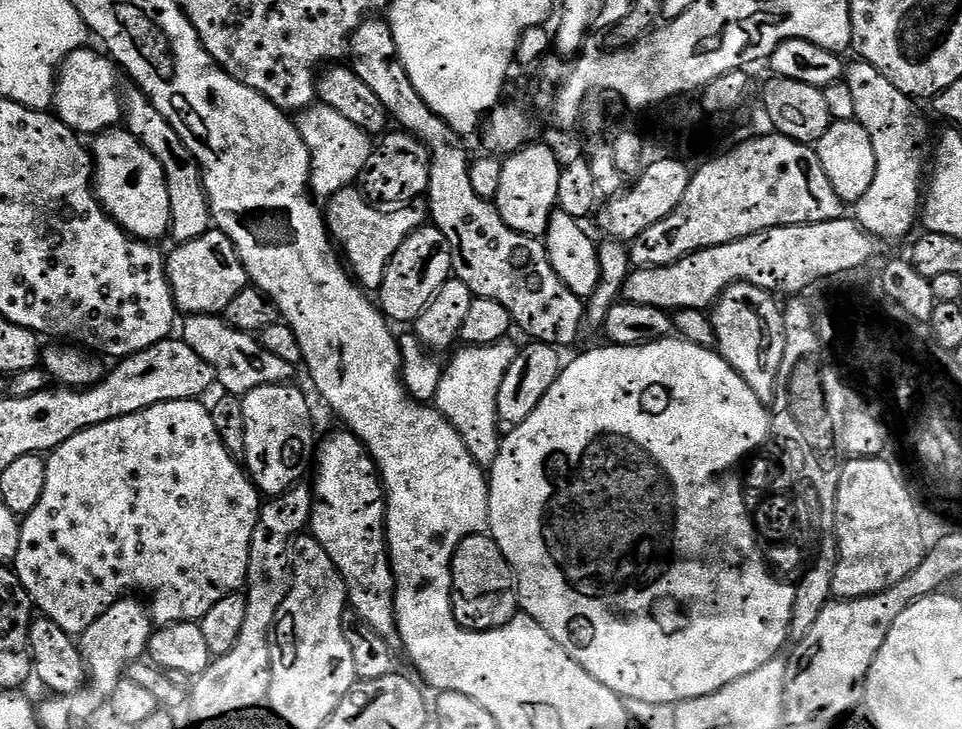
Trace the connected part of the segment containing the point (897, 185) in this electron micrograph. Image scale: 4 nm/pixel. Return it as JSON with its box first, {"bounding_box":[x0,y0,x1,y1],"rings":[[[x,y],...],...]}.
{"bounding_box":[846,62,934,241],"rings":[[[863,62],[849,63],[846,82],[854,97],[858,121],[876,144],[878,166],[870,190],[854,205],[854,219],[877,241],[900,240],[915,224],[922,212],[922,193],[926,188],[926,170],[934,156],[934,132],[913,97],[902,94],[886,74]]]}

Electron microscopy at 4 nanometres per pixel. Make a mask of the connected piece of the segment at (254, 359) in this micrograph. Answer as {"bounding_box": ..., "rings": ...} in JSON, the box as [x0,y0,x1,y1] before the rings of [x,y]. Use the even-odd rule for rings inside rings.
{"bounding_box":[182,315,294,397],"rings":[[[219,315],[214,316],[188,316],[185,319],[182,338],[198,358],[210,362],[210,366],[216,375],[216,384],[227,395],[243,397],[250,390],[258,390],[258,386],[274,386],[275,384],[287,384],[293,378],[294,365],[290,362],[282,362],[270,354],[261,346],[259,339],[251,332],[240,332],[231,328],[227,320]]]}

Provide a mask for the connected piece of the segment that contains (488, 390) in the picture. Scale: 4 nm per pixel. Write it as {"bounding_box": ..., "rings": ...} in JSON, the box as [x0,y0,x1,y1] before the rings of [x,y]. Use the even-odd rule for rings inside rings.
{"bounding_box":[434,338,518,470],"rings":[[[505,338],[493,344],[473,344],[464,346],[455,353],[456,357],[440,373],[438,390],[434,397],[434,407],[462,434],[466,450],[488,470],[498,458],[502,439],[502,429],[498,418],[498,392],[502,390],[502,378],[510,370],[518,351],[517,345]]]}

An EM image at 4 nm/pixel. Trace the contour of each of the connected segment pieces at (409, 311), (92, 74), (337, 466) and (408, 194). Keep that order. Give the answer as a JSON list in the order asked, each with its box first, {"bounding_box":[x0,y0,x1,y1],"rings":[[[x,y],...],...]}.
[{"bounding_box":[378,226,452,325],"rings":[[[434,226],[419,228],[414,234],[410,234],[410,238],[406,238],[406,242],[402,242],[402,246],[398,246],[394,258],[390,258],[386,266],[386,278],[382,278],[382,286],[378,290],[378,296],[380,296],[378,307],[389,321],[397,325],[398,323],[411,325],[430,306],[438,290],[442,290],[444,283],[452,275],[452,247],[450,242],[446,242],[446,234],[442,234],[442,230]]]},{"bounding_box":[54,46,124,138],"rings":[[[88,46],[79,48],[60,65],[54,101],[55,115],[63,124],[70,126],[70,130],[84,138],[95,138],[101,132],[115,129],[124,115],[124,96],[120,92],[121,73],[117,65],[107,55],[99,56],[90,49]]]},{"bounding_box":[310,430,396,641],"rings":[[[339,430],[328,441],[321,443],[314,460],[314,499],[312,502],[312,523],[310,534],[330,554],[330,562],[342,574],[348,587],[348,603],[359,619],[365,620],[382,638],[391,641],[396,631],[396,579],[392,573],[392,559],[388,556],[386,535],[386,493],[376,470],[376,461],[368,453],[363,442],[352,432]]]},{"bounding_box":[362,131,432,206],"rings":[[[389,131],[384,141],[377,143],[362,177],[362,191],[377,206],[408,206],[425,195],[430,182],[432,156],[427,146],[409,132]]]}]

